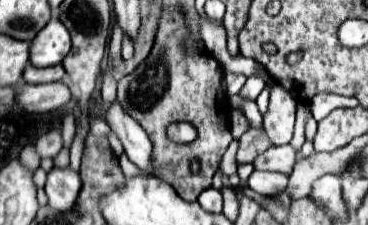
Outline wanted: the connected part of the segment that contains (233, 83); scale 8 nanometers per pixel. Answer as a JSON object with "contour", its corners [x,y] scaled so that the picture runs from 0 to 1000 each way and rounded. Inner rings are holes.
{"contour":[[[611,329],[606,338],[606,391],[617,418],[644,418],[660,391],[666,356],[671,356],[666,329]]]}

